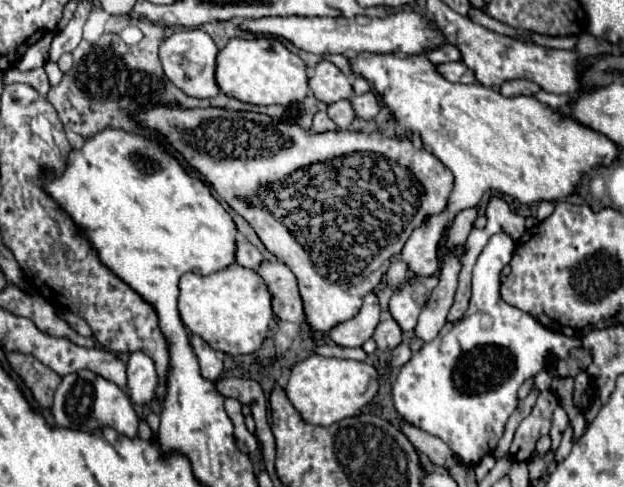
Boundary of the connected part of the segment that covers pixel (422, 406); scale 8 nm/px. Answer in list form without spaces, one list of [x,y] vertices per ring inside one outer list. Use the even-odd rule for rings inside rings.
[[[499,232],[491,236],[473,268],[473,298],[470,299],[465,315],[453,323],[451,330],[441,332],[435,340],[423,344],[423,348],[413,354],[405,366],[401,366],[397,380],[393,382],[395,410],[413,426],[441,438],[453,450],[453,454],[469,466],[475,466],[485,454],[491,454],[497,448],[503,426],[511,412],[517,408],[517,390],[521,384],[545,370],[549,362],[569,358],[569,352],[581,346],[579,338],[569,338],[547,330],[527,312],[501,300],[499,276],[503,266],[511,260],[513,250],[515,240],[509,234]]]

